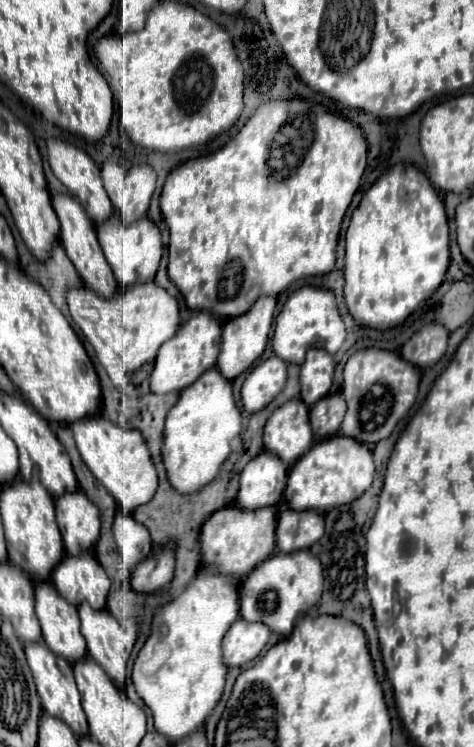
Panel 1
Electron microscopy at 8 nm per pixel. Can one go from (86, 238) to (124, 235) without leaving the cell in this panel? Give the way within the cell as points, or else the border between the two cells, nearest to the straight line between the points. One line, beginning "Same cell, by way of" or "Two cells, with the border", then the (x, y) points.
Two cells, with the border (96, 225), (97, 237), (100, 241), (101, 249), (104, 251), (105, 261), (108, 261), (108, 264), (112, 267), (114, 276), (119, 284), (119, 290)

